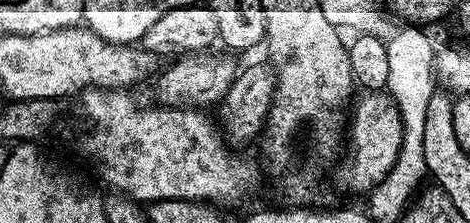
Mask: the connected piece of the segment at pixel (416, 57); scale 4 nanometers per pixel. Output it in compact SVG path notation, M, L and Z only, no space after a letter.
M406 26L402 31L395 31L387 39L388 48L388 84L387 93L397 104L401 114L402 142L396 164L382 182L384 188L404 188L404 194L412 194L415 184L426 174L424 164L424 129L427 120L428 105L436 92L433 72L436 46L433 46L427 31L419 27Z

